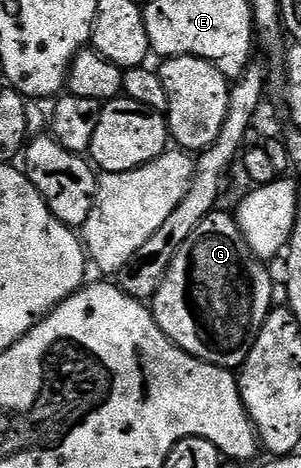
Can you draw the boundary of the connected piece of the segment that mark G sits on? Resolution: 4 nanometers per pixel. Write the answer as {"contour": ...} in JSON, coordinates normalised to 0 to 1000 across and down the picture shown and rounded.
{"contour":[[[711,449],[595,526],[528,620],[502,643],[502,665],[528,705],[621,756],[691,778],[764,791],[797,788],[821,756],[910,656],[907,590],[884,566],[821,526],[784,468],[738,449]]]}

